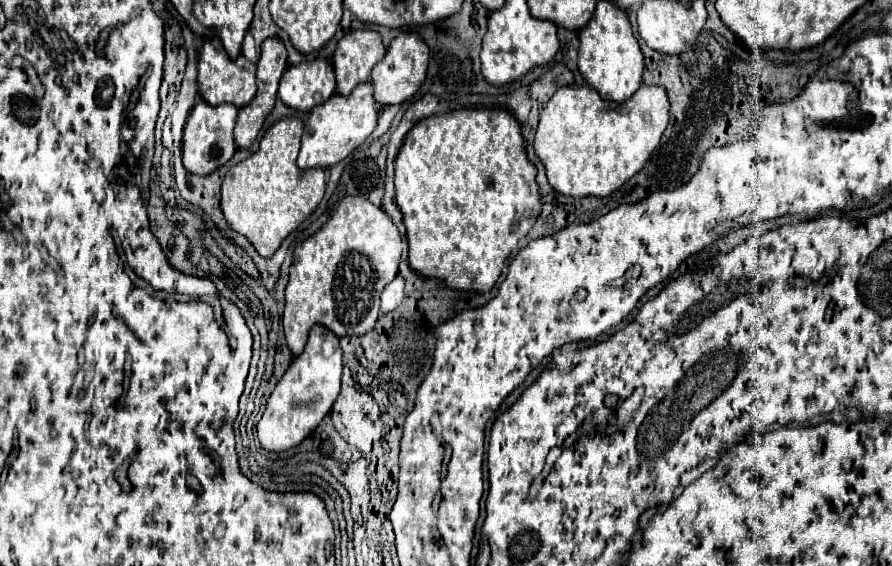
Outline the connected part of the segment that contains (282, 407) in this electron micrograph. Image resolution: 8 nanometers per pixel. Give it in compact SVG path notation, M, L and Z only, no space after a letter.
M314 325L302 355L298 355L286 373L280 377L276 389L268 397L262 419L256 425L258 441L266 451L286 451L308 437L316 425L330 413L332 403L340 393L342 349L338 337L324 325Z

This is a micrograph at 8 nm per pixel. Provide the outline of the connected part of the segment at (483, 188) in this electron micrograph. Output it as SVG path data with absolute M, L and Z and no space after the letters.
M464 107L456 111L448 111L442 115L432 115L414 125L414 129L406 135L404 145L396 157L396 205L400 207L404 215L404 225L406 225L406 237L408 237L408 263L410 267L424 275L424 277L434 277L442 279L448 287L452 289L470 289L470 291L490 291L494 283L498 281L508 257L518 249L520 239L528 235L532 225L536 223L536 217L540 215L540 197L538 197L538 185L534 181L536 169L526 157L524 149L524 137L520 131L520 123L510 111L504 109L482 109L482 107Z

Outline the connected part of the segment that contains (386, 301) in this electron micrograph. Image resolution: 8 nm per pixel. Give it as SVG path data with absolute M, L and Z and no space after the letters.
M396 275L394 281L386 285L386 289L382 291L382 313L396 309L402 303L402 299L404 299L404 277Z

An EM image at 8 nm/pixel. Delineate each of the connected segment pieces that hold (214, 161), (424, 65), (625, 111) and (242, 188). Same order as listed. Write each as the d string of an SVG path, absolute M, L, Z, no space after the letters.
M198 99L198 105L190 111L190 117L184 125L182 137L182 163L194 175L208 175L214 169L222 167L236 151L236 143L232 137L232 129L238 117L236 105L206 105L206 101Z
M402 33L402 35L398 35L396 39L392 39L384 59L372 69L374 99L378 103L382 103L382 105L404 103L424 83L426 69L428 69L428 47L422 41L422 37L418 33Z
M562 85L540 115L534 151L554 191L570 197L606 197L636 175L668 127L670 103L660 85L640 85L624 103L604 101L590 85Z
M282 117L278 119L260 139L260 147L256 153L252 153L248 159L240 161L238 165L230 167L224 183L222 183L222 211L232 229L242 233L250 239L250 243L258 249L262 257L272 257L276 249L282 245L282 241L318 207L318 203L324 197L326 191L326 175L324 169L298 169L296 157L300 151L300 137L302 137L304 125L298 117Z

